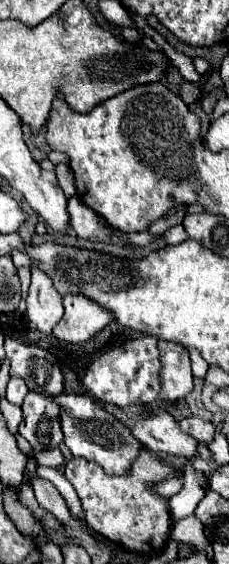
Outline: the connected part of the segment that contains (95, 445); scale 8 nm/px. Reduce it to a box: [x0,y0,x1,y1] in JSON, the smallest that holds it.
[55,393,149,475]

